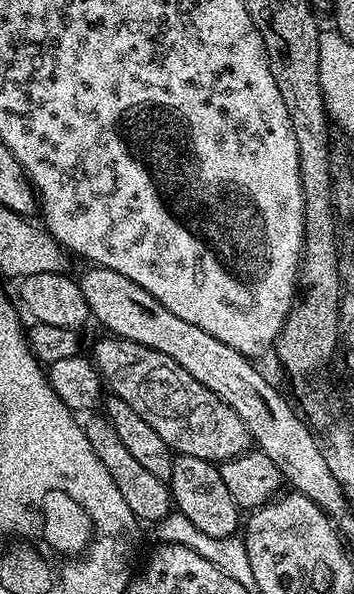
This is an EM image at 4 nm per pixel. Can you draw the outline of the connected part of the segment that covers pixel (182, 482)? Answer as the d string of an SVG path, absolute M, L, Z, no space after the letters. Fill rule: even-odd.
M177 455L173 459L171 479L167 482L176 512L187 515L206 539L232 537L238 532L237 513L239 506L231 499L231 491L223 484L220 468L212 461L193 455Z

